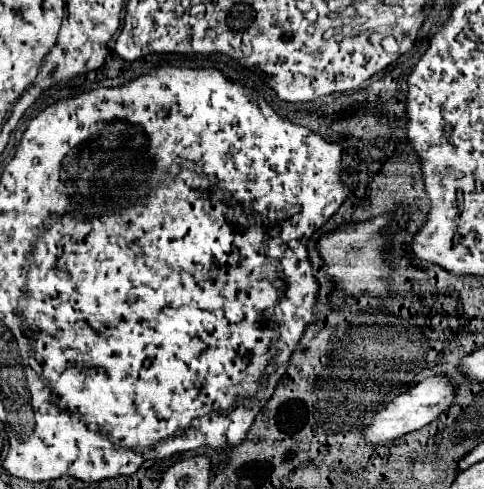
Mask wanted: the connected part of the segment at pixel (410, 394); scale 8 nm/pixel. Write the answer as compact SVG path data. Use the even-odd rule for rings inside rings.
M448 375L428 377L428 379L420 381L418 385L414 385L412 389L408 389L406 393L402 393L400 397L396 397L390 405L386 405L386 409L382 409L374 415L374 421L366 431L366 441L378 443L378 441L396 439L410 431L416 431L416 429L428 425L430 421L434 421L438 415L442 415L452 405L454 397L456 397L456 385Z

